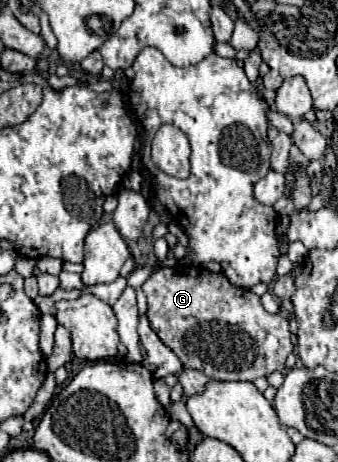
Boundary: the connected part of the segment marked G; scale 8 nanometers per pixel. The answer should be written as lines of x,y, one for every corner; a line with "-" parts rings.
195,265
161,267
143,283
143,291
147,295
147,319
151,329
187,369
203,371
215,381
255,381
257,377
267,377
273,371
285,369
285,359
293,351
287,319
277,313
267,313
253,291
231,285
223,273
213,273

